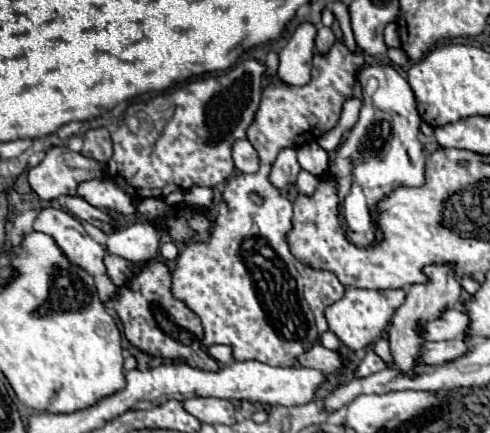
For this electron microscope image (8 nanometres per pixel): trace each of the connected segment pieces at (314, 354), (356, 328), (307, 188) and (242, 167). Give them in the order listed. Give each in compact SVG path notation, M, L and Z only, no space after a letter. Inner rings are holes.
M314 344L310 350L306 350L300 358L298 358L300 366L308 366L308 368L316 368L322 370L324 374L332 374L342 366L340 354L334 350L324 348L322 344Z
M398 288L398 290L354 290L354 296L344 296L338 302L330 304L326 308L324 316L328 320L330 330L350 350L362 350L380 338L380 334L384 332L394 310L404 302L404 298L406 298L406 294L402 288Z
M302 170L302 172L298 174L298 180L296 180L296 186L298 186L298 190L300 190L302 194L310 196L310 194L314 192L316 184L318 184L318 176L314 176L314 174L306 172L306 170Z
M236 140L232 144L232 160L240 172L256 172L258 170L258 154L248 140Z

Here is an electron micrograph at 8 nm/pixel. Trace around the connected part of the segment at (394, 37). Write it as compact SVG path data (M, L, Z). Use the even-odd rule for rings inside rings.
M390 22L384 30L384 42L388 48L400 48L400 36L398 36L398 28L394 22Z

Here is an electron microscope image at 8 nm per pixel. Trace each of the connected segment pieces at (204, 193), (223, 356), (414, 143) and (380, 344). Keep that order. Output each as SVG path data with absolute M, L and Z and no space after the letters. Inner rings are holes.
M194 186L184 194L184 202L196 208L210 208L212 206L212 188Z
M224 344L210 346L208 352L210 352L212 358L216 358L216 360L222 362L222 364L230 364L230 362L234 360L234 358L232 358L232 350L230 350L230 346L224 346Z
M376 64L360 70L358 82L362 86L364 106L360 110L360 120L338 148L338 156L350 156L354 160L354 186L352 192L342 202L344 218L348 230L364 232L368 240L374 240L374 222L370 208L366 204L362 188L376 188L386 184L402 186L422 186L424 182L424 152L418 140L420 114L416 110L414 94L410 84L400 76L392 64Z
M380 338L378 342L376 342L376 346L374 346L374 352L388 364L388 366L392 366L394 364L394 358L392 358L392 350L390 350L390 342L386 340L386 338Z

